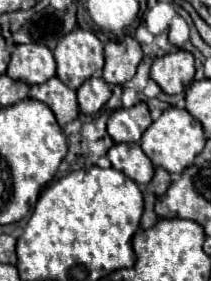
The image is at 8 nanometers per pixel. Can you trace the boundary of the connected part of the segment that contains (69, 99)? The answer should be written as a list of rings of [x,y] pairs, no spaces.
[[[57,77],[45,81],[43,85],[33,85],[29,91],[29,97],[47,103],[61,127],[65,127],[69,121],[77,119],[79,115],[75,91],[69,89],[65,83],[61,83]]]

